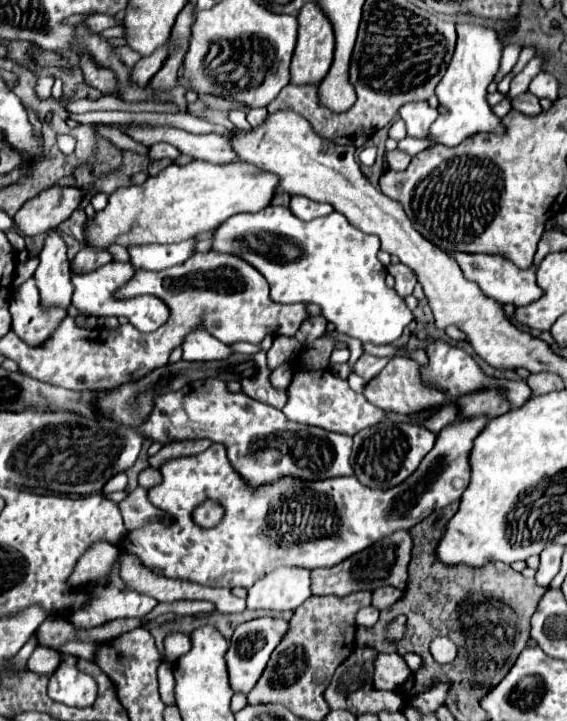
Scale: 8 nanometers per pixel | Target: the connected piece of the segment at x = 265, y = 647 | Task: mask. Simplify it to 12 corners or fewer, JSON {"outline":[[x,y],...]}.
{"outline":[[288,621],[236,627],[226,653],[230,685],[252,691]]}

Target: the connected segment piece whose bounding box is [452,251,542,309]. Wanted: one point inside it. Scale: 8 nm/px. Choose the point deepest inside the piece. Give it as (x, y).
(495, 275)

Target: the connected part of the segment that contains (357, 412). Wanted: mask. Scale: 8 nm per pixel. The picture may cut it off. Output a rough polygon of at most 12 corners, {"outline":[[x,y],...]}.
{"outline":[[328,369],[296,371],[282,413],[354,437],[386,413]]}

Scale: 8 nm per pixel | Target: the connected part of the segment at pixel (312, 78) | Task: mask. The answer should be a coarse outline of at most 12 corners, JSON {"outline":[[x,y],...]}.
{"outline":[[306,3],[290,83],[318,83],[334,59],[328,17]]}

